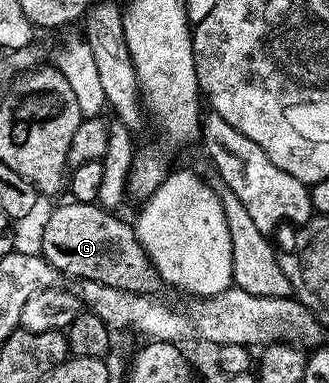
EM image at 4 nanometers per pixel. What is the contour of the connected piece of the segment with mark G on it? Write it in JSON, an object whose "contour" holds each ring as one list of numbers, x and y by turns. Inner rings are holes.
{"contour":[[67,202,48,216,41,234,40,253,62,275,107,284,121,291,154,295,161,288,157,270,139,244,136,229,117,216,94,202]]}

